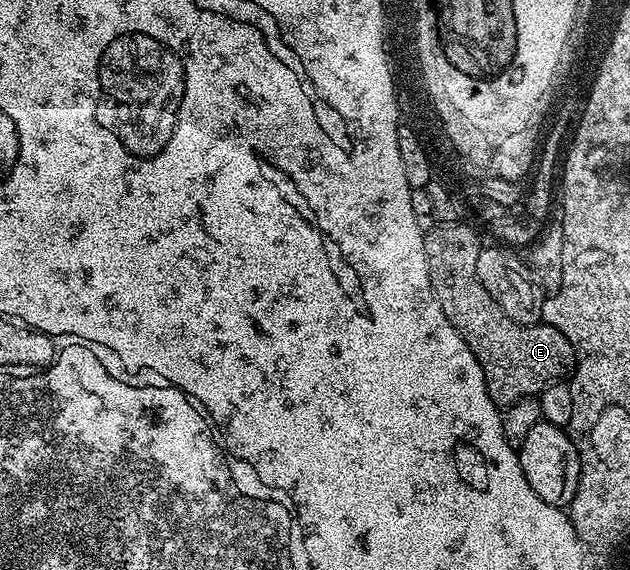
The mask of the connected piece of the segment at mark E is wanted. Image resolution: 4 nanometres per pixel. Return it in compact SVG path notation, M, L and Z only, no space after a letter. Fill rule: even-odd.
M467 222L441 224L424 233L424 253L430 274L430 286L442 314L470 346L470 354L484 375L486 390L498 406L507 406L527 396L539 397L550 384L571 377L576 366L576 352L566 334L554 326L537 322L527 326L514 322L486 294L478 282L480 236Z

